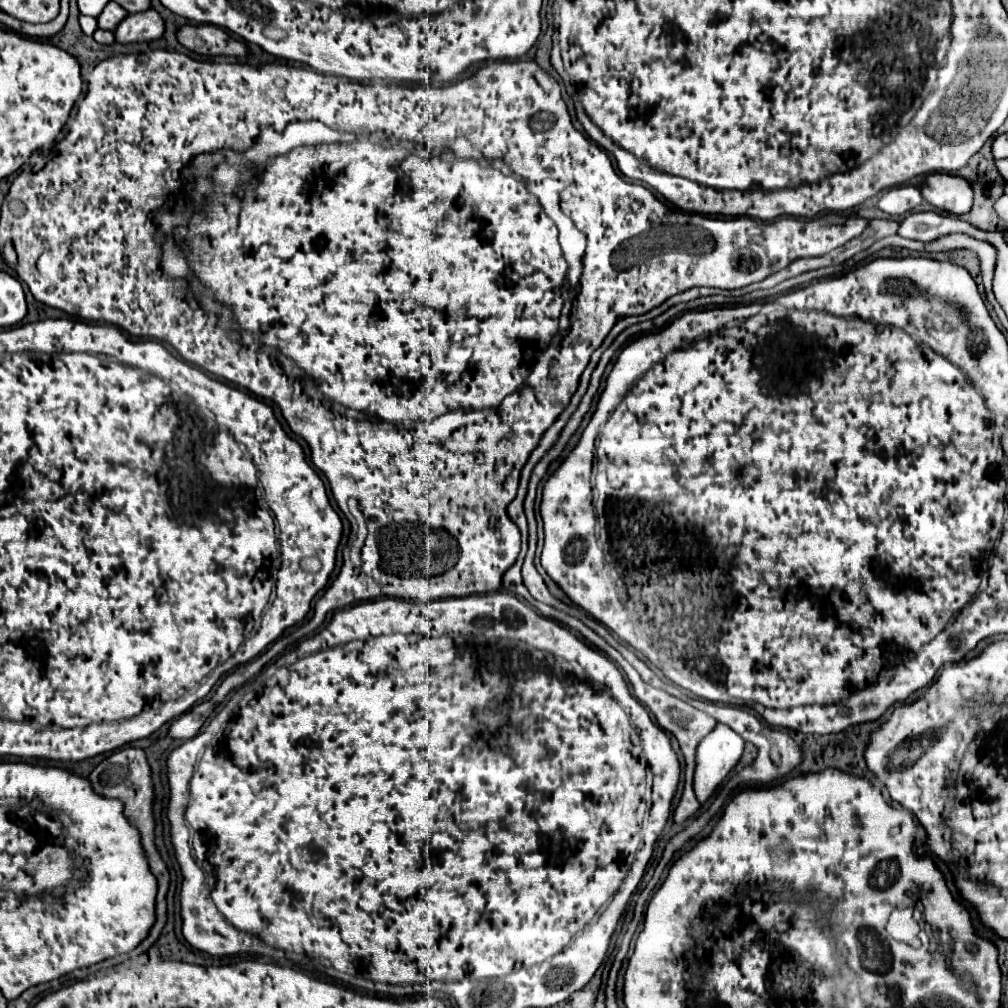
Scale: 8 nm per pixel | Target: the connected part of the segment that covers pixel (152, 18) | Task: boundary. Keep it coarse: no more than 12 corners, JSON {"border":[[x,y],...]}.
{"border":[[154,8],[128,14],[114,34],[120,44],[160,40],[164,20]]}

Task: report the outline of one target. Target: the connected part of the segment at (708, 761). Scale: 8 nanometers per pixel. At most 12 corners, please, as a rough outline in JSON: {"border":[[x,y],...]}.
{"border":[[718,724],[698,746],[700,804],[744,754],[744,740]]}

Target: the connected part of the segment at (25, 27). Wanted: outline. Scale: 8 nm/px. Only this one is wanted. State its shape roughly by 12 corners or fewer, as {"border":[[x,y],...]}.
{"border":[[68,14],[48,24],[22,24],[22,32],[34,38],[52,38],[64,28]]}

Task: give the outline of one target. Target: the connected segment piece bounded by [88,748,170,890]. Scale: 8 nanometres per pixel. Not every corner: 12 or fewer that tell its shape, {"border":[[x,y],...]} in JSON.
{"border":[[122,748],[88,776],[126,804],[158,890],[170,874],[154,844],[154,784],[142,748]]}

